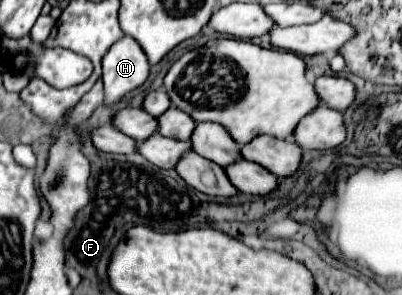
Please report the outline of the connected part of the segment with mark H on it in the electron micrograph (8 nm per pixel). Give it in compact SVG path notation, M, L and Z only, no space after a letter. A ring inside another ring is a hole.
M124 36L116 42L102 60L104 80L104 106L118 104L126 94L142 86L150 76L150 64L142 46L134 38Z

